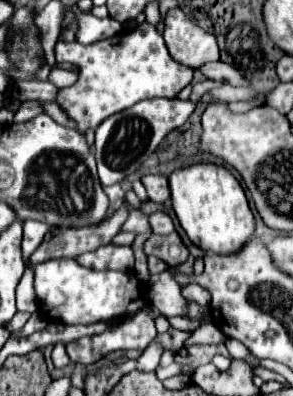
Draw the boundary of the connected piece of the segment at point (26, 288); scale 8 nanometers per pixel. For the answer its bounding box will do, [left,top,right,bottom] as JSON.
[16,266,39,312]

